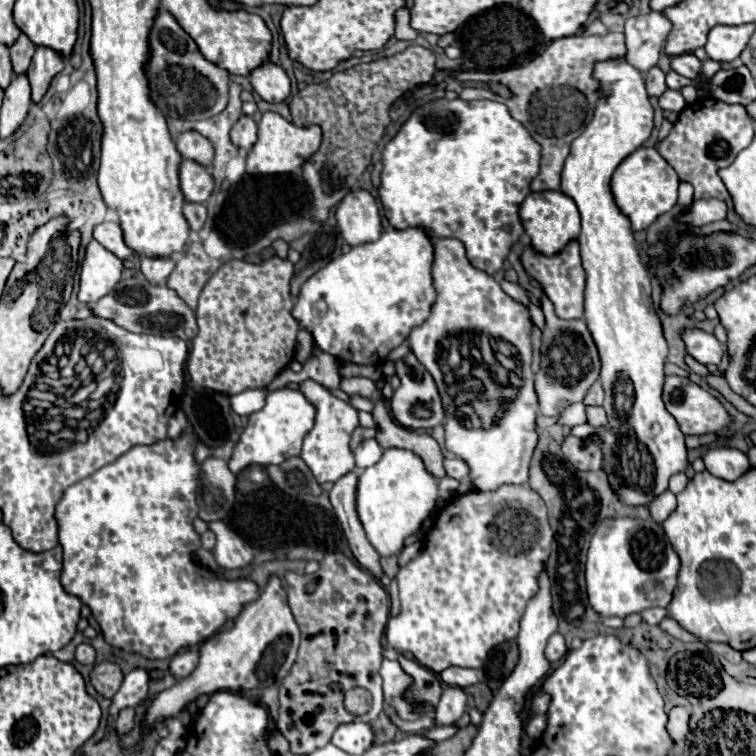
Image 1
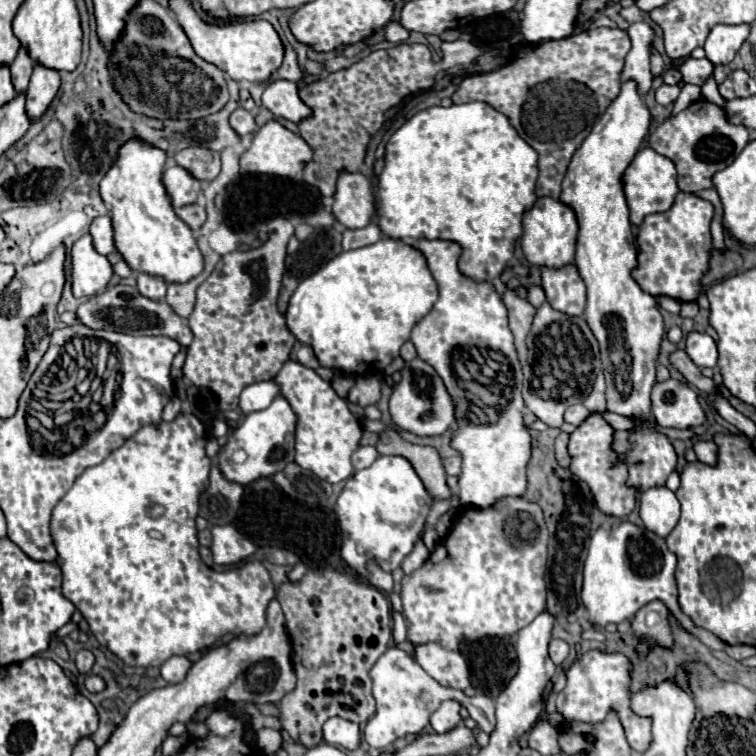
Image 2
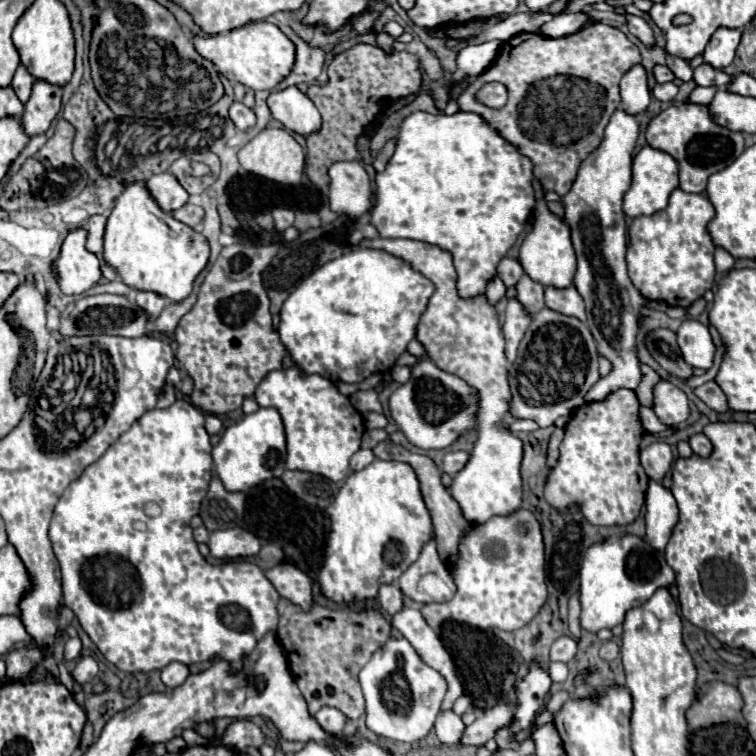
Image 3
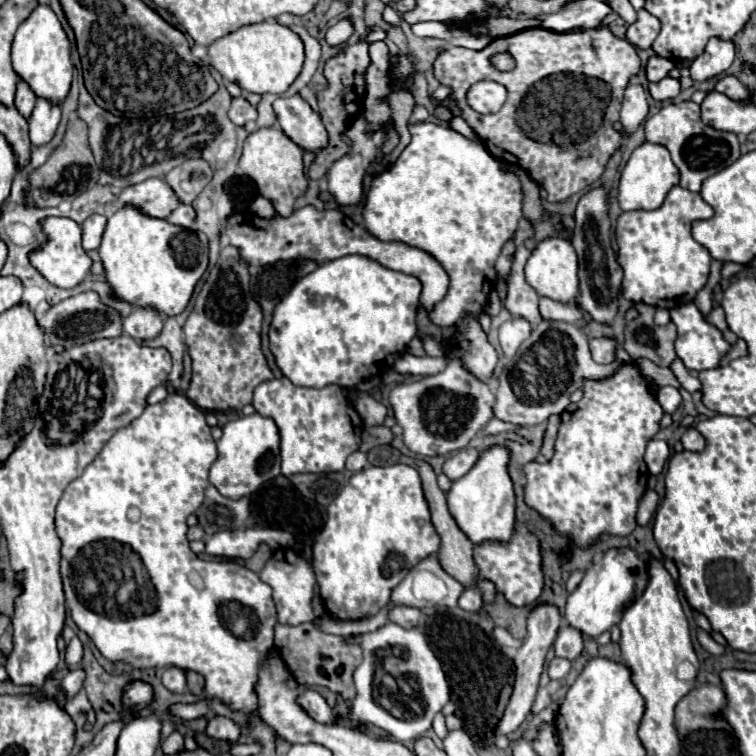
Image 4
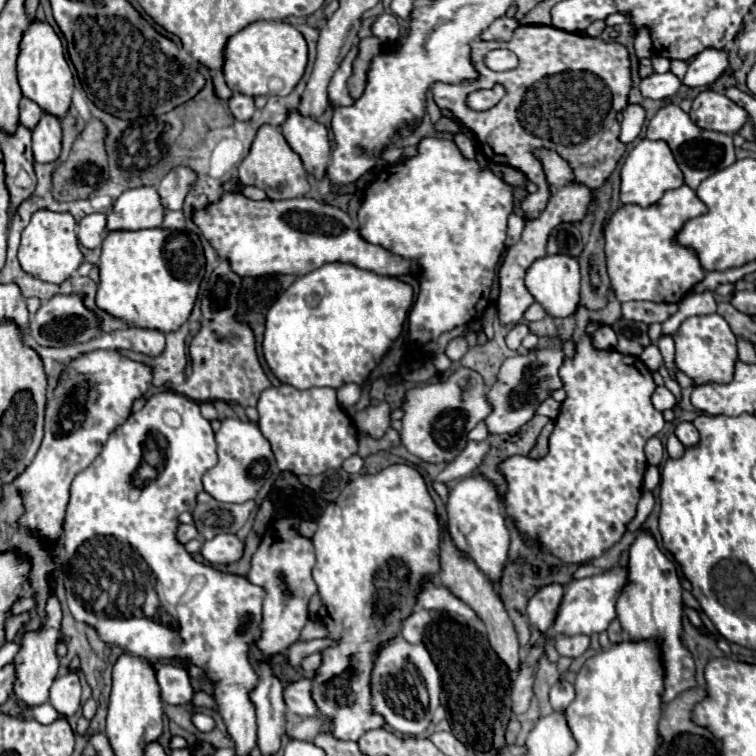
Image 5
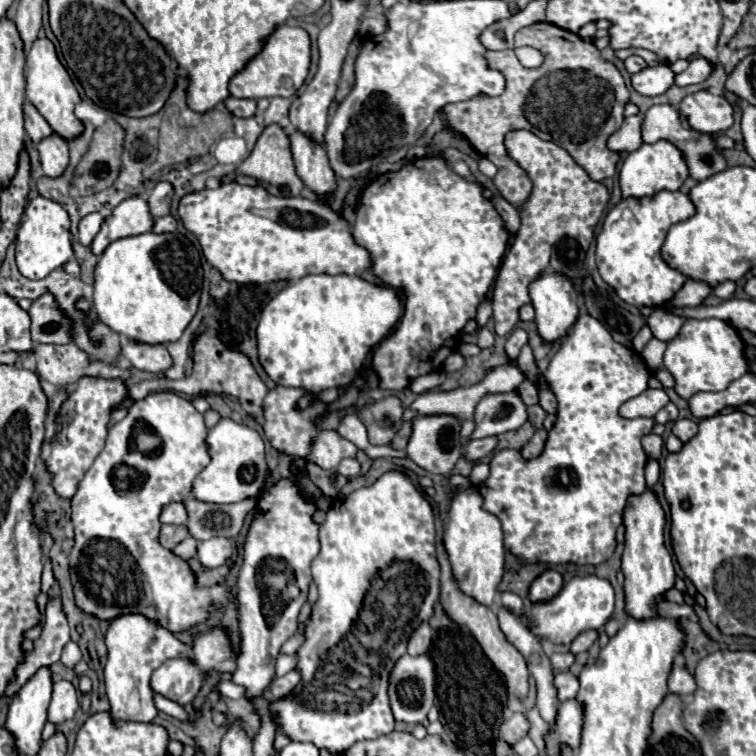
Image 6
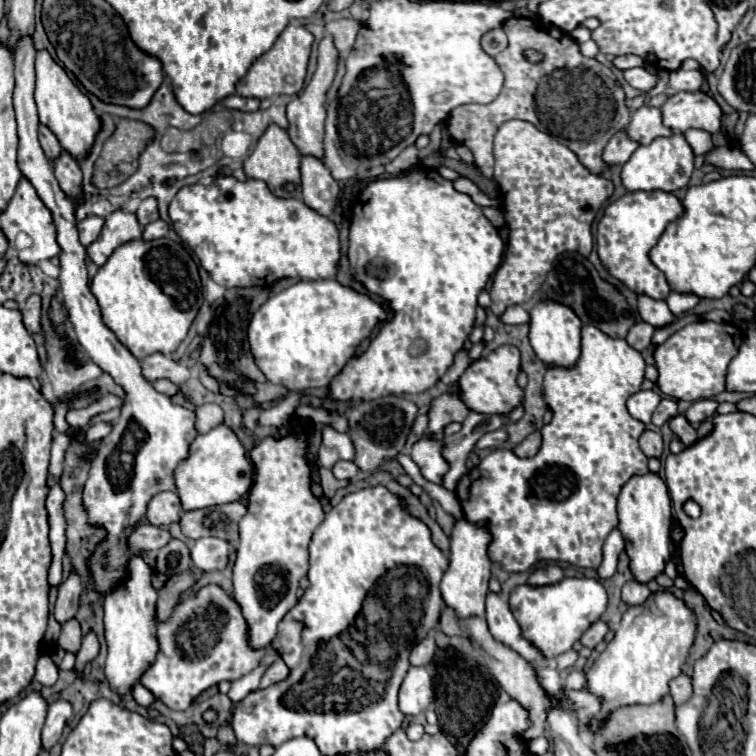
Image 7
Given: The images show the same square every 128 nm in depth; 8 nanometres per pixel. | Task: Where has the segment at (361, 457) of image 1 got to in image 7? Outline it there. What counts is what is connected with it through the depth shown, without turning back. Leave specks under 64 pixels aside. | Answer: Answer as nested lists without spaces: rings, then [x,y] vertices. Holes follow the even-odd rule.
[[[340,460],[340,462],[334,464],[332,472],[334,472],[334,476],[336,476],[338,480],[350,480],[350,478],[354,478],[354,476],[358,474],[358,466],[356,466],[354,462]]]

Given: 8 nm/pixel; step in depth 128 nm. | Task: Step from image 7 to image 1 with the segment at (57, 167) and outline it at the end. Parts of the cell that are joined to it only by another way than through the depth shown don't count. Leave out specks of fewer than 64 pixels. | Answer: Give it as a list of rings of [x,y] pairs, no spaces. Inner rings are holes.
[[[36,48],[32,64],[26,72],[30,86],[32,86],[32,100],[40,102],[42,96],[46,94],[50,80],[62,72],[64,68],[64,56],[60,56],[60,52],[52,52],[52,48]]]

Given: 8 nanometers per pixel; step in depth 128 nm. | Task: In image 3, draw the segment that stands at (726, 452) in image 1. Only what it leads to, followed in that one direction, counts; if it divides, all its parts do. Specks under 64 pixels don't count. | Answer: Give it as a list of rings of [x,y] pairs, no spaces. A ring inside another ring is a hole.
[[[694,434],[694,436],[690,438],[690,446],[692,446],[694,454],[698,454],[698,456],[702,456],[702,458],[706,458],[706,456],[712,454],[712,442],[710,442],[704,434]]]

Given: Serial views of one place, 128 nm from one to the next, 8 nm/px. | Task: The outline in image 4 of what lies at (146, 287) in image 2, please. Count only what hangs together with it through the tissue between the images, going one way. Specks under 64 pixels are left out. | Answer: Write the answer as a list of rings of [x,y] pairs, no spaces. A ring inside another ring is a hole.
[[[134,308],[124,320],[124,334],[136,340],[150,340],[160,334],[164,318],[154,308]]]

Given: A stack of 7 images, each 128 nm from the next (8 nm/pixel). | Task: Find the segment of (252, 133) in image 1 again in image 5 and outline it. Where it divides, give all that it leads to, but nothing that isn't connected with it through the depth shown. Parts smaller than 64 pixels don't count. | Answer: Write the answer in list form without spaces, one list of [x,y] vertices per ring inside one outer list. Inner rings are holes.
[[[234,94],[228,102],[230,102],[230,112],[234,114],[236,120],[250,120],[256,112],[254,100],[246,94]]]

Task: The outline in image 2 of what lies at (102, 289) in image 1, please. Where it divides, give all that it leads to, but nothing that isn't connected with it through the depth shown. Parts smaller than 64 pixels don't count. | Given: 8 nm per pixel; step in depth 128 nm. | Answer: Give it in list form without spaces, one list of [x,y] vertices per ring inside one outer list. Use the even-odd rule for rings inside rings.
[[[82,236],[72,246],[72,290],[76,298],[98,294],[112,280],[112,264],[106,256],[98,254],[92,236]]]

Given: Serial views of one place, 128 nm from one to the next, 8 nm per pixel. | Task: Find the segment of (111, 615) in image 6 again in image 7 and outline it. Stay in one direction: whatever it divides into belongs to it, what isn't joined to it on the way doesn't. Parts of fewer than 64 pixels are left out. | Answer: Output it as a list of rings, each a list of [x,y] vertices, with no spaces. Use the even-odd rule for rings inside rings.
[[[22,36],[16,42],[14,48],[14,74],[16,74],[16,90],[14,90],[14,110],[18,120],[18,166],[22,170],[22,176],[30,180],[30,184],[36,188],[42,202],[50,208],[56,228],[58,228],[58,244],[62,246],[60,254],[60,298],[68,312],[68,322],[72,326],[72,332],[86,352],[86,356],[96,362],[104,372],[108,372],[124,390],[126,390],[126,402],[122,406],[120,418],[114,424],[112,432],[102,438],[96,458],[90,464],[88,480],[82,490],[82,506],[88,512],[88,522],[92,526],[100,526],[106,536],[102,542],[98,542],[96,550],[88,558],[86,566],[90,572],[92,586],[98,594],[108,594],[116,584],[124,582],[128,576],[128,560],[132,556],[144,556],[148,560],[148,568],[152,568],[152,586],[160,590],[168,576],[156,572],[156,558],[150,552],[130,552],[128,536],[134,532],[134,528],[146,518],[148,502],[158,492],[176,490],[174,472],[176,468],[188,458],[190,442],[198,436],[194,424],[196,414],[194,408],[186,408],[180,404],[174,404],[170,396],[160,394],[152,388],[148,380],[144,380],[140,372],[138,360],[132,356],[132,352],[116,338],[116,334],[102,322],[98,302],[88,286],[88,272],[86,272],[86,248],[78,240],[76,230],[76,218],[74,218],[74,204],[68,196],[64,196],[62,188],[56,184],[56,178],[52,176],[50,160],[44,156],[40,142],[38,142],[38,112],[34,102],[34,40],[32,36]]]

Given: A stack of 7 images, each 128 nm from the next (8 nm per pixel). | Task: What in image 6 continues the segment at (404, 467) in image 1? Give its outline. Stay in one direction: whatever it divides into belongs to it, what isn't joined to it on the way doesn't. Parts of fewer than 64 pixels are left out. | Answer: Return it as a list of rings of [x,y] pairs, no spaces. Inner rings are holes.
[[[390,470],[372,486],[334,500],[326,512],[326,520],[320,524],[320,552],[312,562],[312,576],[320,596],[304,628],[306,642],[296,652],[302,684],[296,686],[294,696],[272,702],[272,710],[280,714],[280,730],[292,740],[312,742],[332,754],[342,754],[354,742],[372,740],[394,730],[394,716],[386,692],[390,670],[406,652],[410,634],[420,622],[432,616],[440,594],[440,566],[434,538],[432,506],[404,472]]]

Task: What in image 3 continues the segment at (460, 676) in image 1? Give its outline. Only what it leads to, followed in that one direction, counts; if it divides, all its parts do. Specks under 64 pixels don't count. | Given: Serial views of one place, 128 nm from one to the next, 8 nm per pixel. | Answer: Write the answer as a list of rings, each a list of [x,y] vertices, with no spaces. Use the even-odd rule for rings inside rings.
[[[406,606],[392,616],[392,626],[404,634],[404,638],[416,648],[418,656],[430,668],[434,668],[436,672],[440,672],[444,676],[444,680],[448,682],[448,694],[442,702],[442,708],[444,710],[452,708],[454,700],[458,696],[462,696],[462,684],[456,674],[454,660],[450,656],[450,652],[444,648],[440,636],[426,624],[420,610],[412,610]]]

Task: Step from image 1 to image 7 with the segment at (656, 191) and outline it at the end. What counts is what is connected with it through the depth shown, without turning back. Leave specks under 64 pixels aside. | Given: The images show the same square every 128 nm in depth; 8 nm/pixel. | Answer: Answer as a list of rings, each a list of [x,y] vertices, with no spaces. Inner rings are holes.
[[[672,134],[668,138],[656,138],[652,144],[640,146],[622,166],[622,184],[628,192],[638,192],[638,190],[674,192],[688,184],[692,170],[694,170],[694,152],[690,144],[682,134]]]

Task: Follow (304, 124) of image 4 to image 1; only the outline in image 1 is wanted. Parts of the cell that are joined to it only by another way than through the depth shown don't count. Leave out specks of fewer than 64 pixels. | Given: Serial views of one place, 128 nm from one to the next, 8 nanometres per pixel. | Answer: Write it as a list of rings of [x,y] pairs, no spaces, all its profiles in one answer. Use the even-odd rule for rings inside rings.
[[[264,60],[264,64],[250,72],[250,84],[266,102],[282,102],[290,94],[290,80],[286,72],[272,60]]]

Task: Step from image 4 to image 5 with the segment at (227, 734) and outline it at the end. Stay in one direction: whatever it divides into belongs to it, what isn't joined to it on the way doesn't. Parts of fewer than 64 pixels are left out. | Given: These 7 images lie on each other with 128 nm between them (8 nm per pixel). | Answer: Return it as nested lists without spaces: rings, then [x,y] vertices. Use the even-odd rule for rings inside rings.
[[[194,714],[194,716],[192,716],[192,722],[194,722],[194,726],[196,726],[200,732],[212,732],[212,730],[216,728],[214,718],[208,716],[208,714]]]

